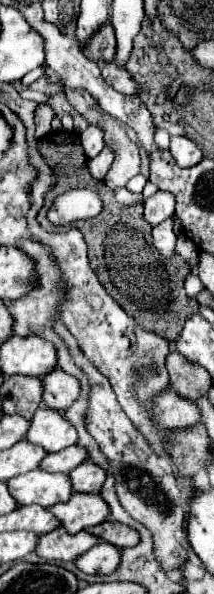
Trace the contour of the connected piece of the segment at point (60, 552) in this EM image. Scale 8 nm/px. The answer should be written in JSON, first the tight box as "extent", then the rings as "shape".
{"extent":[35,528,101,560],"shape":[[[57,528],[39,536],[39,546],[35,552],[45,560],[77,560],[83,552],[87,552],[99,542],[101,538],[89,532],[67,534],[65,528]]]}

